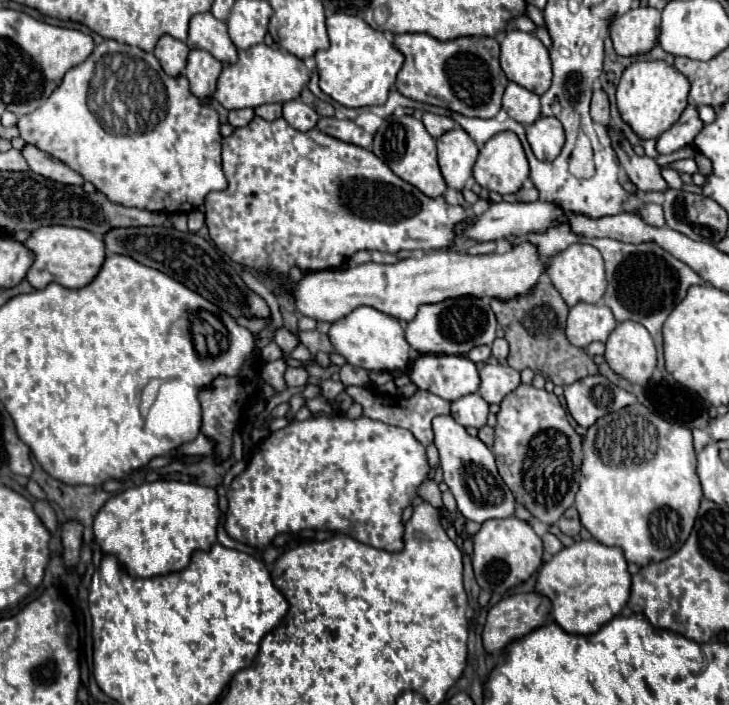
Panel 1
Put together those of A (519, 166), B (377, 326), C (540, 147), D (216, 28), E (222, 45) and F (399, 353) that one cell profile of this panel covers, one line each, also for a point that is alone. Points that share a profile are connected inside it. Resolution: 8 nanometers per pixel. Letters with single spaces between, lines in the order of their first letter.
A
B F
C
D E

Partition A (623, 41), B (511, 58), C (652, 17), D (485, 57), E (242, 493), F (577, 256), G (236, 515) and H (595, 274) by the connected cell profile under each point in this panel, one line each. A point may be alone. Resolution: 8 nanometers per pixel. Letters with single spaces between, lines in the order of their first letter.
A C
B
D
E G
F H

